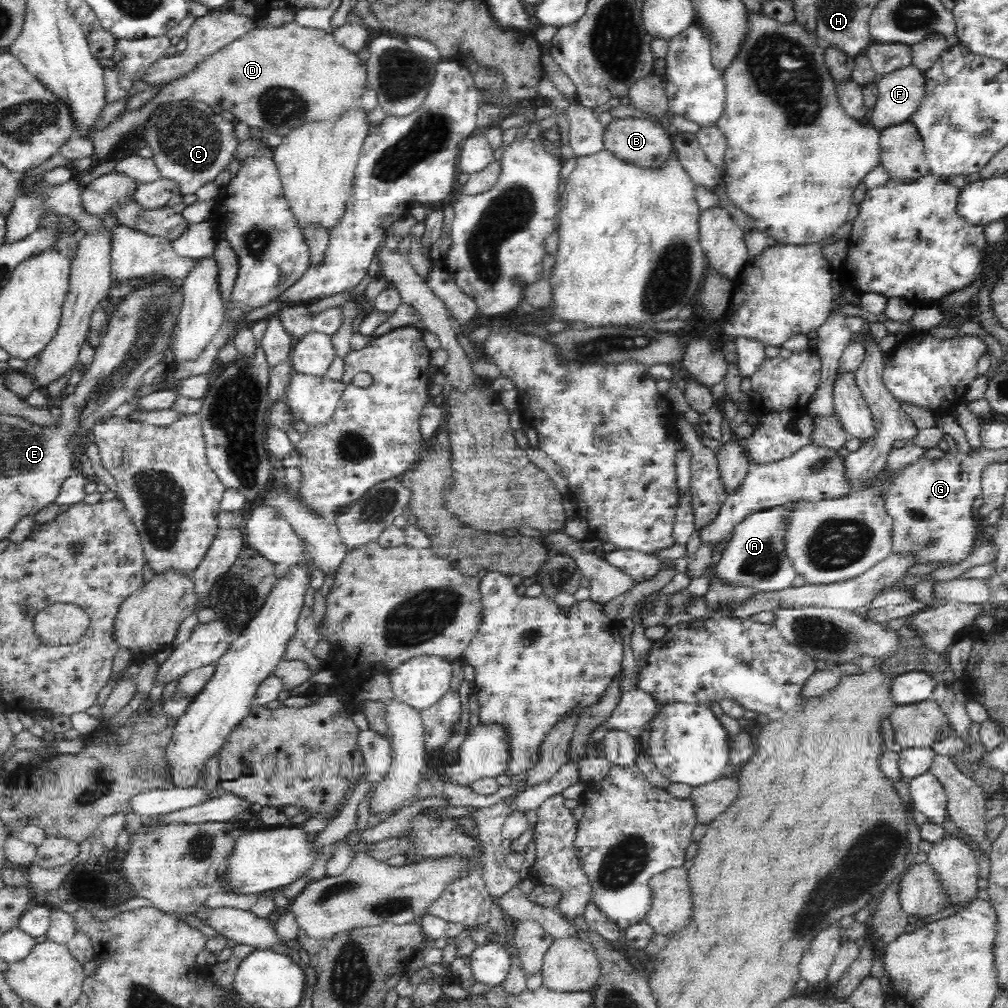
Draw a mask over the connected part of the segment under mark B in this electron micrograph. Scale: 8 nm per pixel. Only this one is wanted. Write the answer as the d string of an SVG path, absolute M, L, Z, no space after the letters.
M618 116L613 118L610 124L603 128L604 149L616 155L628 163L649 167L661 165L669 152L673 150L673 144L670 137L666 135L665 124L650 121L649 119L635 118L634 116Z

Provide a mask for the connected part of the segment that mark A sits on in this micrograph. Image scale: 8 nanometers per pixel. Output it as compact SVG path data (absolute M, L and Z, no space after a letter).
M792 505L776 506L754 513L735 528L731 544L716 564L715 576L717 580L721 580L723 586L747 586L756 593L792 587L792 581L797 574L784 554L786 527L781 521L782 517L790 512Z

